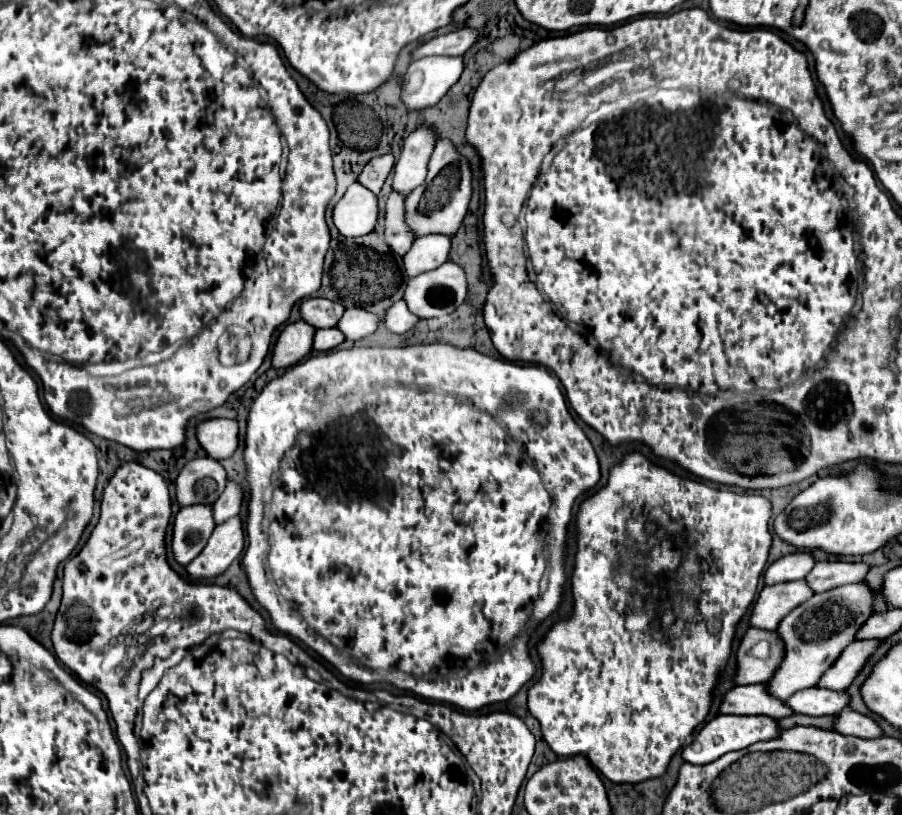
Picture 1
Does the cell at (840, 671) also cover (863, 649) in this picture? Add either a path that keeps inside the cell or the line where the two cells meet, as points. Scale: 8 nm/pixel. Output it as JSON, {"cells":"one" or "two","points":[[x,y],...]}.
{"cells":"one","points":[[855,664]]}

